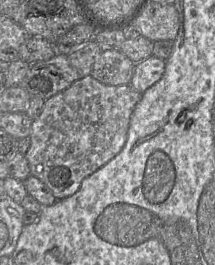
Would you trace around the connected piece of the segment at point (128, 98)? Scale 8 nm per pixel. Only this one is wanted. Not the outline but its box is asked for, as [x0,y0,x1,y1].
[25,75,141,200]

